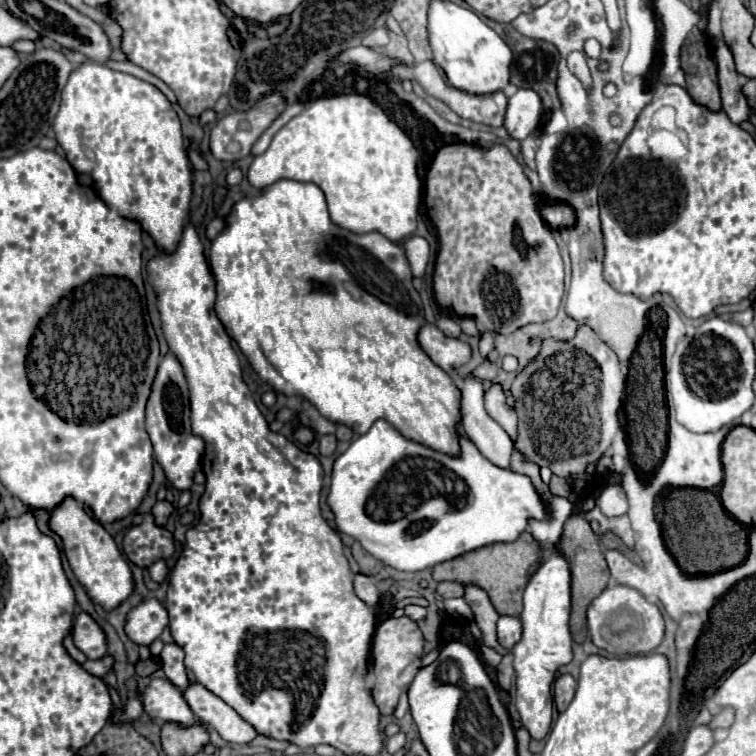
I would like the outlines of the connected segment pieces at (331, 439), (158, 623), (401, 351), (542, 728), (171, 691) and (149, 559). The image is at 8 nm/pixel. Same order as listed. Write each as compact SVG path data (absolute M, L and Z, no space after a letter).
M321 436L321 438L319 438L319 452L321 452L323 456L331 456L331 454L335 452L335 448L337 448L335 436Z
M151 598L141 602L127 614L125 632L129 640L133 640L137 646L149 646L161 636L167 622L167 610L159 600Z
M279 180L273 186L243 198L237 202L227 216L227 228L215 238L211 252L209 252L209 262L211 270L217 282L217 302L215 302L215 312L219 320L225 324L225 330L237 340L239 348L243 354L249 358L253 370L271 384L275 390L287 394L287 396L303 396L315 408L329 420L347 424L351 426L357 434L367 434L371 424L375 420L383 418L389 424L393 424L405 438L415 440L423 446L435 448L437 452L457 456L459 454L459 434L455 424L459 422L459 390L453 384L453 380L443 372L437 364L431 362L431 358L421 350L417 342L417 330L425 322L423 316L423 304L419 294L413 288L413 276L409 270L409 262L405 258L405 252L399 244L387 240L379 232L369 232L369 234L353 234L345 228L339 228L337 224L331 222L329 212L327 212L327 202L319 186L315 184L303 184L303 182L293 182L293 180Z
M557 550L551 552L551 558L545 558L541 568L529 580L523 594L523 638L515 644L513 666L517 672L517 710L521 714L523 728L529 730L533 740L543 740L553 722L553 694L551 686L557 674L557 668L571 662L571 632L569 632L569 564L565 556Z
M151 680L147 690L143 692L143 708L151 718L159 718L163 722L179 722L183 726L197 724L199 720L193 716L187 706L183 692L175 688L169 680Z
M147 514L147 518L131 526L123 538L123 550L127 558L139 566L139 568L149 568L157 560L169 560L175 552L175 540L173 534L155 524L153 514Z

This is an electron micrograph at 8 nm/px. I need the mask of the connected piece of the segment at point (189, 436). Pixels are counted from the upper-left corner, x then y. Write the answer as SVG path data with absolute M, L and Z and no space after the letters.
M167 352L161 358L161 364L157 368L157 376L151 388L151 396L147 402L147 432L153 442L153 452L157 462L163 466L167 480L179 488L179 490L189 490L193 484L193 474L201 466L201 454L203 454L203 440L191 432L189 424L189 388L187 380L181 368L181 362Z

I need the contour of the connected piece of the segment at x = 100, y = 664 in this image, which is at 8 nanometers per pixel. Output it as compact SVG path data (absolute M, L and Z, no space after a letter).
M103 656L103 658L99 658L99 660L87 660L87 662L83 664L83 668L85 668L89 674L93 674L93 676L103 678L103 676L113 668L113 656Z

